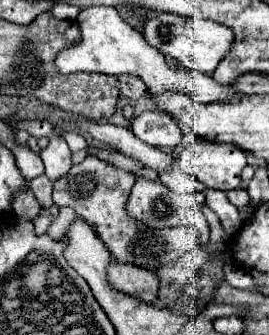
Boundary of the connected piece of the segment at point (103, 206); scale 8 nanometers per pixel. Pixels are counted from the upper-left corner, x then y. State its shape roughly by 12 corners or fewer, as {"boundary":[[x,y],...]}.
{"boundary":[[89,155],[53,201],[95,225],[119,263],[197,253],[191,227],[147,229],[123,211],[137,177]]}

